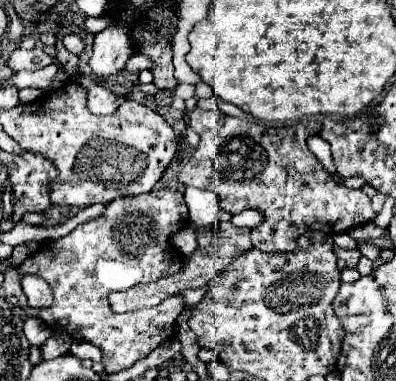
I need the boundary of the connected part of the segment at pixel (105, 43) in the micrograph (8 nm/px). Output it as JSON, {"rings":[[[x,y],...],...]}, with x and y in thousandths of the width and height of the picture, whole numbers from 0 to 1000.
{"rings":[[[273,71],[242,87],[237,139],[227,155],[232,197],[242,207],[283,202],[288,192],[313,181],[328,144],[333,144],[333,102],[323,76]]]}

